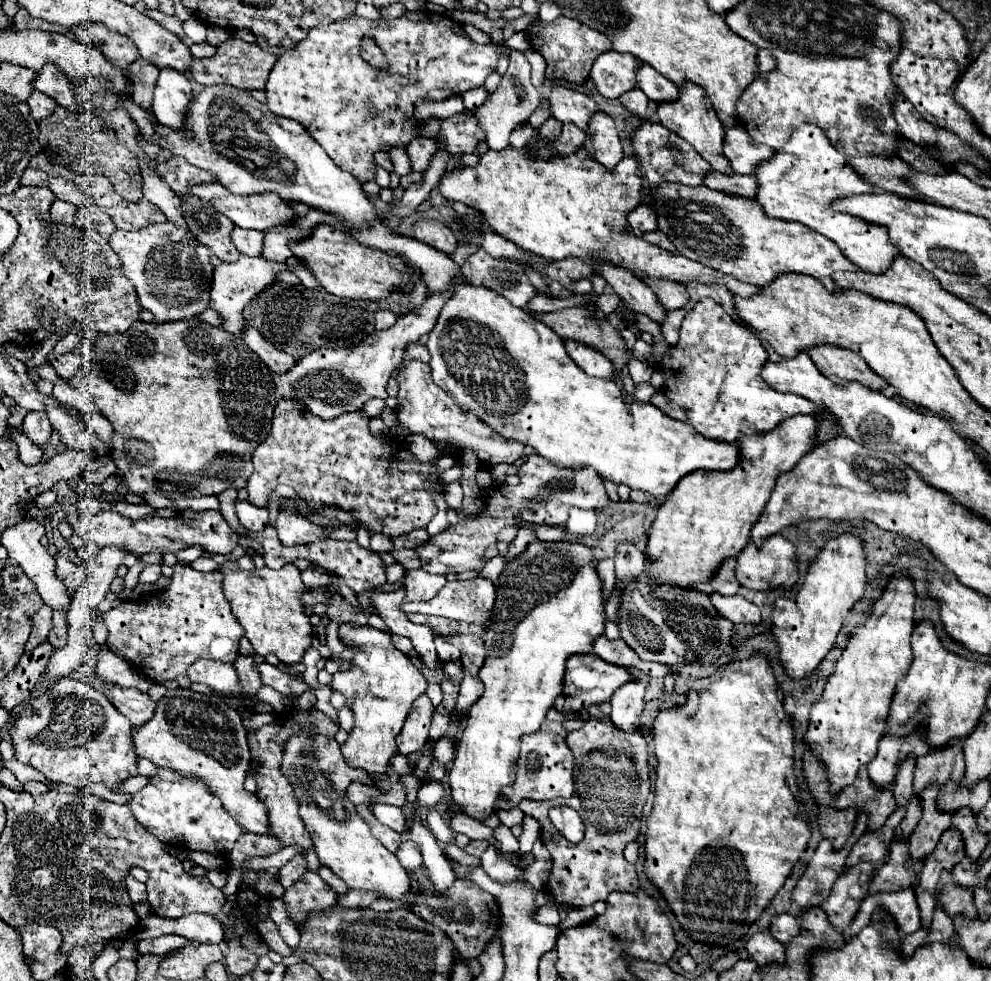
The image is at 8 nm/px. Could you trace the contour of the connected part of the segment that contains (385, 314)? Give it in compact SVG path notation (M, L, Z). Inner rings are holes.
M378 310L376 312L376 330L384 330L396 322L396 314L390 310Z

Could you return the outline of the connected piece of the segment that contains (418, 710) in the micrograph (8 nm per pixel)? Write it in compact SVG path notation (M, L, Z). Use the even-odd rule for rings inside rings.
M426 694L416 698L412 712L406 718L406 724L398 736L398 752L400 754L414 754L420 752L426 742L430 740L428 730L430 730L430 720L434 714L434 706Z

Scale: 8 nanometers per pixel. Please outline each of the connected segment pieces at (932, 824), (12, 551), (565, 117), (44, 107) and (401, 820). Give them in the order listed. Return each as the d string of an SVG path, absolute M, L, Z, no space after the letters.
M932 784L932 788L926 788L920 794L920 804L922 804L922 820L918 822L916 830L912 832L908 846L910 846L910 858L912 860L922 860L926 858L938 844L942 832L946 828L950 828L950 818L952 814L944 814L944 812L936 812L936 794L940 790L936 788L936 784Z
M32 518L22 520L20 524L8 528L8 532L4 532L2 536L2 546L8 550L10 560L14 560L18 566L22 566L22 570L26 572L26 576L34 582L42 602L46 606L52 608L52 612L66 612L70 608L70 596L66 592L64 582L56 576L54 568L56 568L56 560L54 556L40 544L40 538L44 536L44 526L40 526L38 522L34 522Z
M554 86L550 94L550 106L552 106L552 116L556 120L570 122L584 132L588 132L590 118L596 112L602 112L602 108L588 94L564 86Z
M32 92L28 98L28 106L30 106L30 116L34 120L42 120L46 116L50 116L56 108L54 100L48 100L48 96L40 94L40 92Z
M374 804L374 806L372 806L372 812L374 812L374 816L376 816L382 824L390 826L392 830L396 830L396 832L406 832L406 830L408 830L408 820L404 818L404 814L402 814L402 810L400 810L398 806Z

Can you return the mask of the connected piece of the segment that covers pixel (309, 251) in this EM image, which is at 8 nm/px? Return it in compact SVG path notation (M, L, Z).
M318 224L310 238L290 242L290 250L308 264L316 280L334 296L352 300L384 300L390 292L404 288L410 282L410 268L398 254L362 246L342 228L334 230L326 224Z

